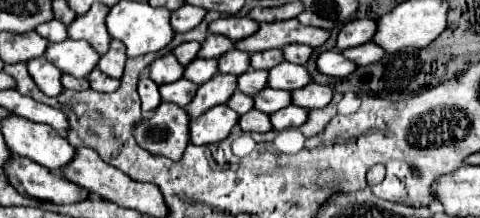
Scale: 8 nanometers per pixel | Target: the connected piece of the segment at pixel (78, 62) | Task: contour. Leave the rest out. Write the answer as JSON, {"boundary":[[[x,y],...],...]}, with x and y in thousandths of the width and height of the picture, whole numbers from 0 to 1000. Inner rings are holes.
{"boundary":[[[154,179],[104,197],[96,216],[92,261],[108,298],[117,298],[129,335],[142,335],[150,353],[179,353],[208,271],[208,252],[179,188],[154,188]]]}

